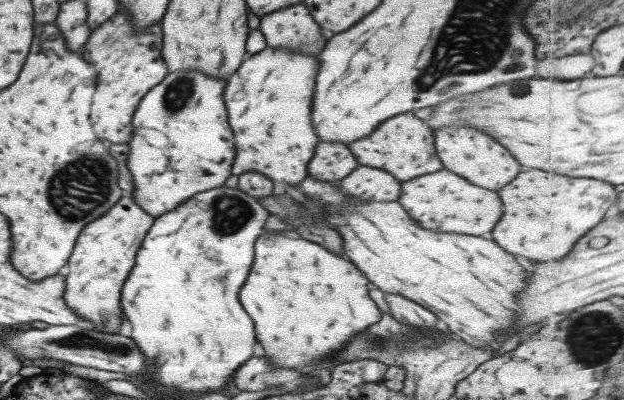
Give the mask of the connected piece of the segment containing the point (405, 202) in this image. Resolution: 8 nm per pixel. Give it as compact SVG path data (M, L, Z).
M448 170L422 174L416 180L401 182L397 201L402 208L406 208L405 211L410 218L414 218L418 222L418 226L422 226L422 228L470 234L470 236L482 236L484 232L490 232L502 214L500 198L496 192L478 188Z

